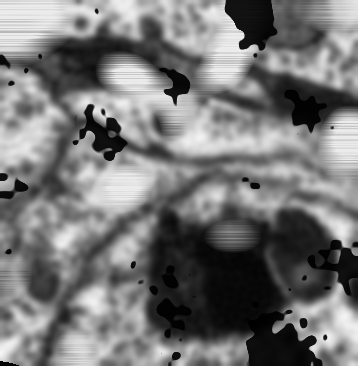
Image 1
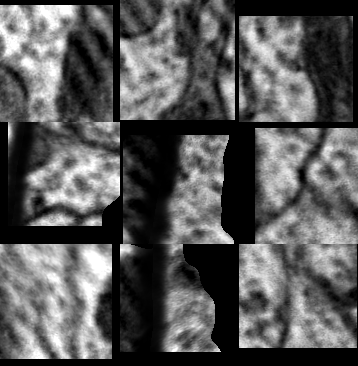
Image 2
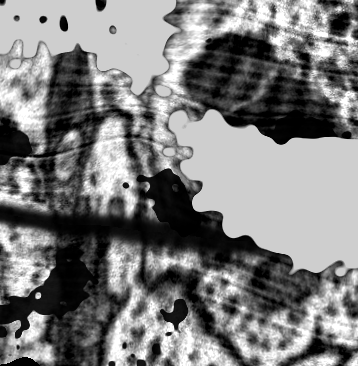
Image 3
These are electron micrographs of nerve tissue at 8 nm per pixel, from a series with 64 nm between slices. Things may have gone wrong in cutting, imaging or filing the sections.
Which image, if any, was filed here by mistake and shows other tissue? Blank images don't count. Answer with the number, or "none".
none

